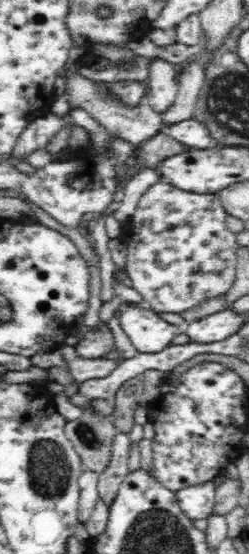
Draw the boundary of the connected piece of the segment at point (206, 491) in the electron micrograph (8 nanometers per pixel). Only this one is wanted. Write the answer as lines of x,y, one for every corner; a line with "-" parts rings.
215,482
185,487
176,492
181,512
189,519
208,519
215,509

